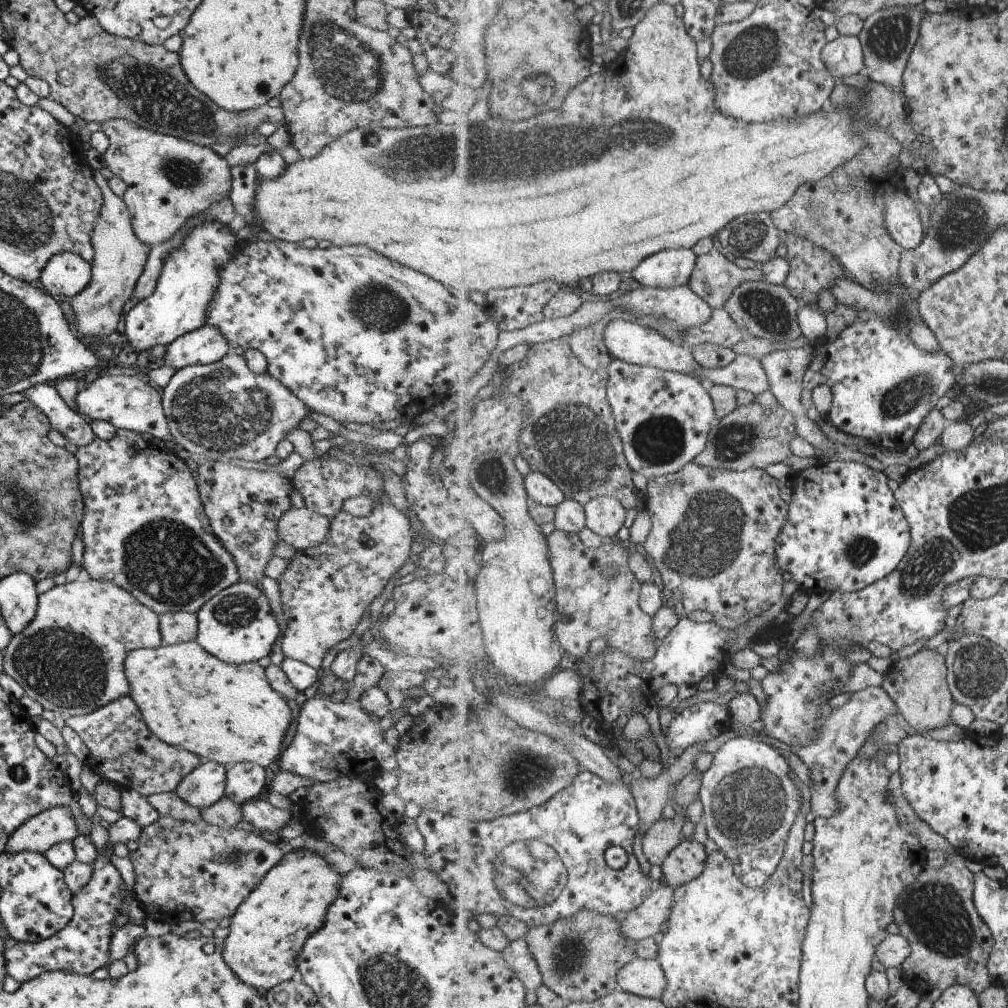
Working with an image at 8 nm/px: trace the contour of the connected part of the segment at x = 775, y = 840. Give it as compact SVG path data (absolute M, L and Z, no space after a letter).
M736 736L724 742L720 746L720 748L714 753L714 761L711 768L703 774L700 800L703 804L704 813L701 821L704 826L707 826L707 837L714 841L721 851L725 854L729 854L729 858L733 858L733 862L735 862L735 866L737 866L737 874L740 876L740 879L747 886L753 887L754 889L761 888L773 876L773 874L776 873L777 867L783 860L792 826L795 824L798 813L801 811L801 804L803 804L803 802L801 802L799 788L795 785L795 782L793 782L793 778L791 778L791 774L789 774L789 772L791 772L791 768L789 768L789 764L787 764L787 760L785 760L785 758L783 758L775 748L771 748L769 743L765 744L765 742L761 742L755 738L749 738L748 736Z

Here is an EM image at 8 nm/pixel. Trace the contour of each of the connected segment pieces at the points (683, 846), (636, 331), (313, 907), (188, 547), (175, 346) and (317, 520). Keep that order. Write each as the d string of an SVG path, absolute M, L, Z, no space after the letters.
M682 841L665 859L661 869L662 882L672 887L680 887L705 872L708 855L703 844L695 841Z
M615 318L609 322L604 330L604 341L610 354L617 359L623 359L634 365L643 365L644 367L655 367L661 370L675 371L678 373L695 375L697 367L701 369L693 355L693 349L686 346L679 346L661 334L657 334L651 328L645 328L633 320Z
M286 847L283 849L283 856L277 861L277 864L269 869L269 872L261 879L261 882L259 882L259 884L244 898L244 901L236 908L236 912L230 917L230 932L226 936L226 939L223 940L222 959L231 969L231 972L238 978L238 981L247 983L257 992L264 992L272 986L285 982L296 975L296 958L302 951L307 938L313 935L324 924L326 910L338 896L338 888L342 876L343 875L340 875L322 856L317 855L317 853L313 853L303 848L292 849Z
M116 429L109 440L94 437L89 444L80 446L74 453L74 457L78 462L78 489L84 504L84 514L80 522L83 536L81 565L83 571L87 572L91 579L112 582L115 586L134 596L141 605L150 608L157 616L179 611L196 614L209 598L238 581L238 572L233 557L228 550L224 549L221 541L212 534L200 501L196 482L184 461L178 457L177 451L153 448L148 442L143 441L140 434L125 429Z
M204 323L195 330L172 340L162 356L165 366L182 369L189 365L206 365L223 358L230 350L216 326Z
M290 506L277 519L274 529L279 541L302 551L326 537L330 520L305 507L298 509Z

